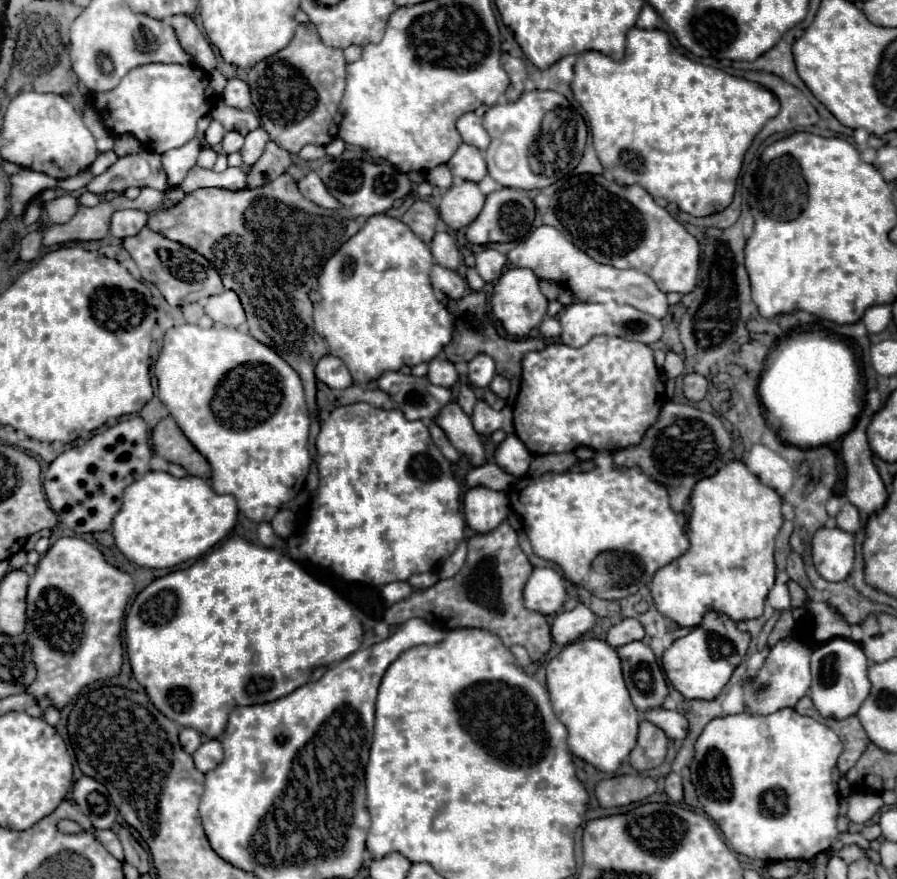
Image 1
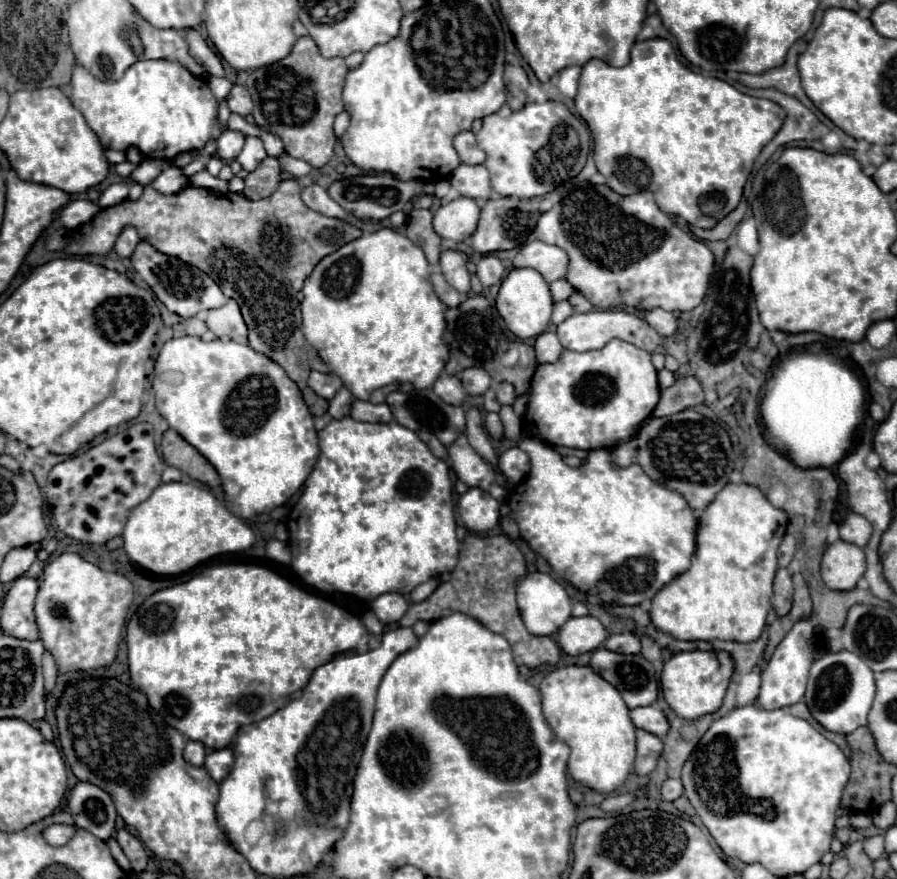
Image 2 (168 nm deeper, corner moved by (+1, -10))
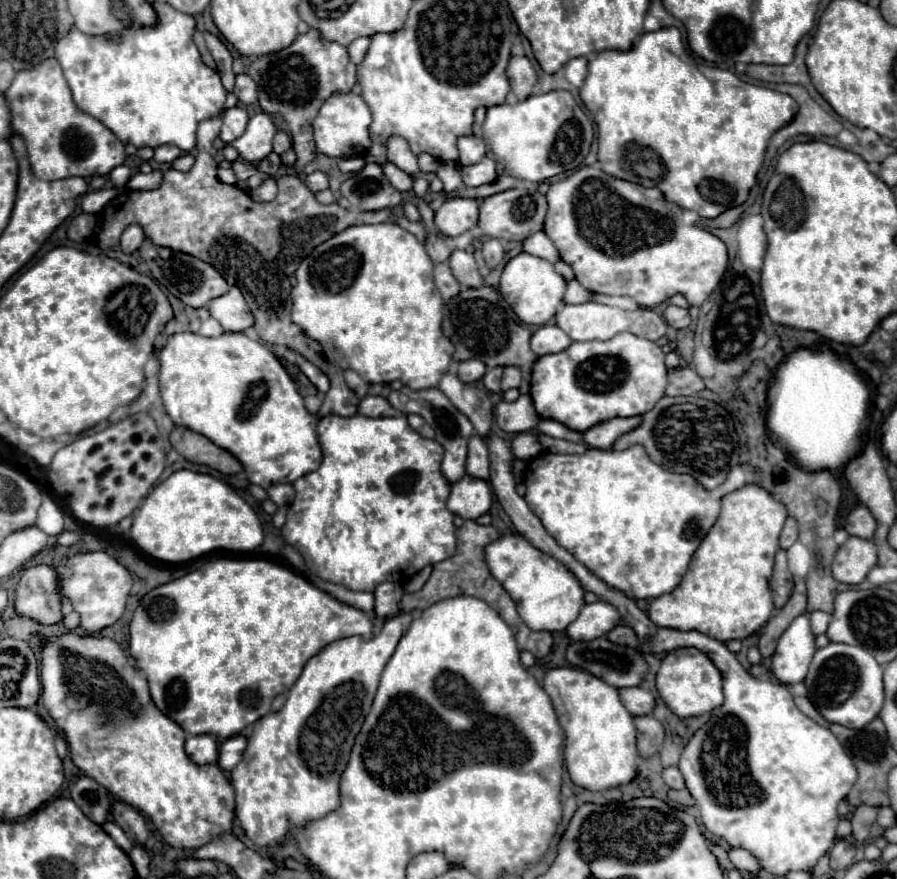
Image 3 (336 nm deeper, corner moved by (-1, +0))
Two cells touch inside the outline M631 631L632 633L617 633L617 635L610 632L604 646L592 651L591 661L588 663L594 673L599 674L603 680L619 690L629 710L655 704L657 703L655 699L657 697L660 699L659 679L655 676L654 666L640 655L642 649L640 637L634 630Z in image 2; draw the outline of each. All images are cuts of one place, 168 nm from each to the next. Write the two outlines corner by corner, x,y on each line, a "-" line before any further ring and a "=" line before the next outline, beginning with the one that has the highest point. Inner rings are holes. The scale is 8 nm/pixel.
634,630
631,631
632,633
617,633
617,635
613,635
613,632
610,632
603,647
609,651
615,651
615,653
640,653
642,649
640,637
=
602,647
592,651
590,660
588,666
591,667
591,670
619,690
629,710
655,704
657,703
655,699
657,697
658,700
660,699
659,679
655,676
654,666
640,653
615,653
615,651

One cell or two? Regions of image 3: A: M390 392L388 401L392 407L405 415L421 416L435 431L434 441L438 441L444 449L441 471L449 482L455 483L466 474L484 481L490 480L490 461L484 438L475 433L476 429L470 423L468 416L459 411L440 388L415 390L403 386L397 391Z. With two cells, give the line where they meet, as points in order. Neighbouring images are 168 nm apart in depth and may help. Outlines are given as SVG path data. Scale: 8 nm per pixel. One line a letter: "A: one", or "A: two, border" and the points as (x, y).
A: two, border (474, 433), (469, 436), (466, 444), (466, 473)

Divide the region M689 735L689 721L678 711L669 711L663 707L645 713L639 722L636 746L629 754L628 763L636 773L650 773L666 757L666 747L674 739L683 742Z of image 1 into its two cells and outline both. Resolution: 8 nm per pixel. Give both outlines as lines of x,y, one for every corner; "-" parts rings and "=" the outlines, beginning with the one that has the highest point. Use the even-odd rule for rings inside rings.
659,707
659,709
647,711
645,719
660,727
670,742
678,739
677,742
681,743
689,735
689,721
685,719
685,715
682,712
669,711
669,709
=
645,718
639,722
636,746
629,754
628,763
636,773
650,773
666,757
666,747
671,745
669,738
660,727

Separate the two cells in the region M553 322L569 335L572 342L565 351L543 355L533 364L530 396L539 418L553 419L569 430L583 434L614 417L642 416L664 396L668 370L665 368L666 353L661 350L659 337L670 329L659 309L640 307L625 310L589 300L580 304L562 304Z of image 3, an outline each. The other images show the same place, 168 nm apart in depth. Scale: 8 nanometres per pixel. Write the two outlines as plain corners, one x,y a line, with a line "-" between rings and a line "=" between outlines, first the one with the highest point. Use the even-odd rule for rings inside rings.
590,300
580,304
562,304
562,308
557,311
553,322
569,335
572,342
608,341
614,335
622,332
633,333
637,337
659,342
661,341
659,337
663,337
665,331
670,331
668,323
665,322
659,309
640,307
634,310
625,310
615,306
594,303
=
622,332
608,341
571,342
561,353
543,355
533,364
530,396
539,418
553,419
585,433
614,417
643,415
664,396
668,380
661,343

